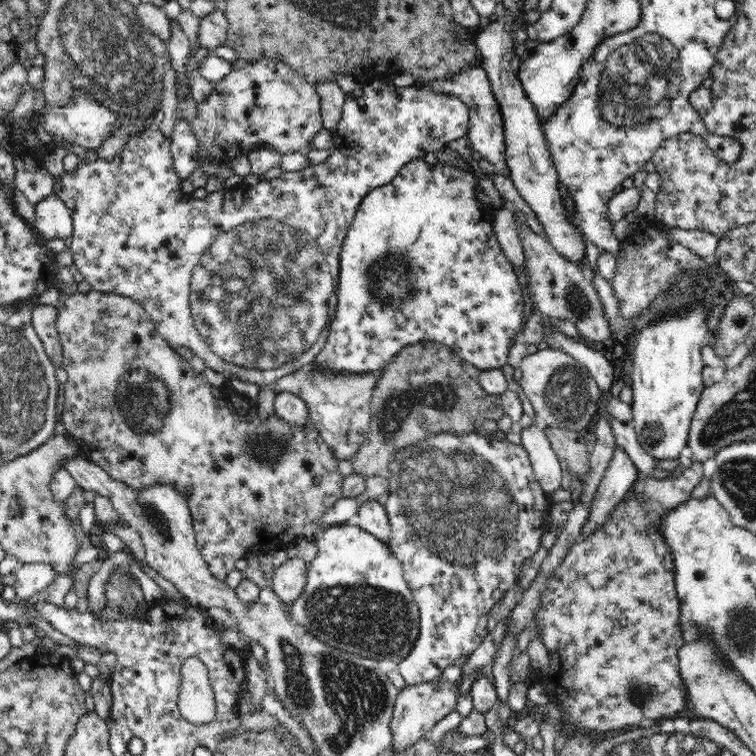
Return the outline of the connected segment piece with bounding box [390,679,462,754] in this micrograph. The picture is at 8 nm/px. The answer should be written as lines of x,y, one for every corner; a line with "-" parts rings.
440,679
420,685
407,686
398,694
390,723
392,731
392,752
406,751
408,746
416,744
418,738
429,734
432,727
450,712
455,710
456,702
462,694
457,683
441,682

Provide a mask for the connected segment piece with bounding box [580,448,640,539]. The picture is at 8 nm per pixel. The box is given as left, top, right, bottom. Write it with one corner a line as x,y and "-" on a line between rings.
616,448
591,502
590,514
582,527
580,539
594,534
604,524
614,506
622,502
634,482
638,480
638,473
640,472
631,456

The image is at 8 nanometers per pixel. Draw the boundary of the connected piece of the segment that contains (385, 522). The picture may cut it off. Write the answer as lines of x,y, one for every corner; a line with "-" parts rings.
368,499
359,506
354,522
382,542
389,541
391,528
386,512
386,507
380,504
377,499

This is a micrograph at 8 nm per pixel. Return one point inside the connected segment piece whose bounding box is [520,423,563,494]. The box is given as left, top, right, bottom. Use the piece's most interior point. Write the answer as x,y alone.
547,468

